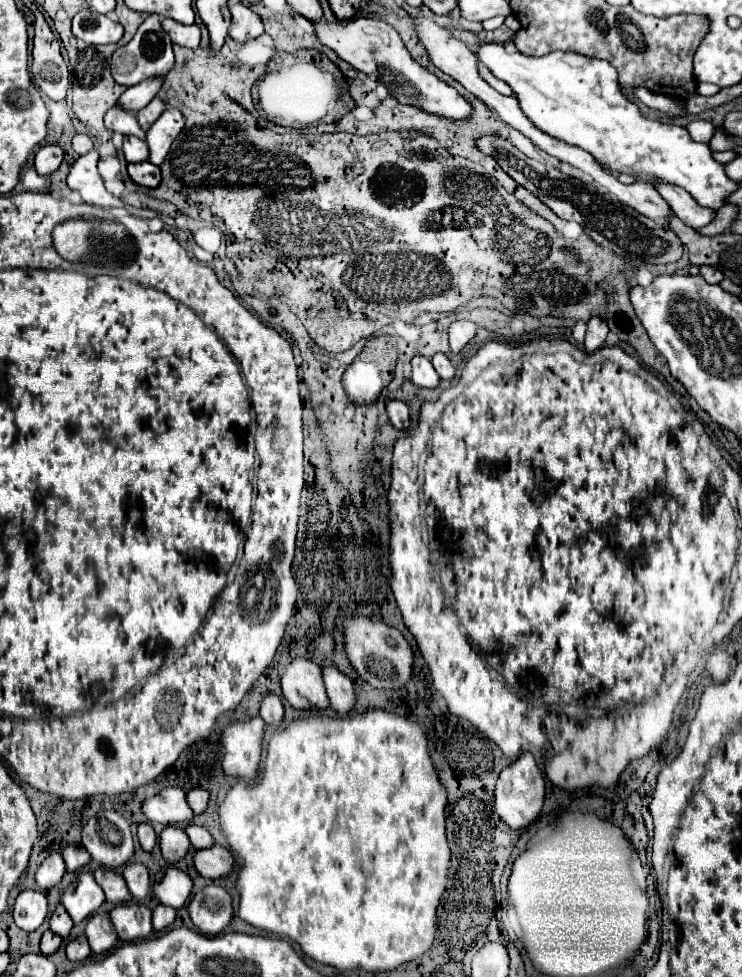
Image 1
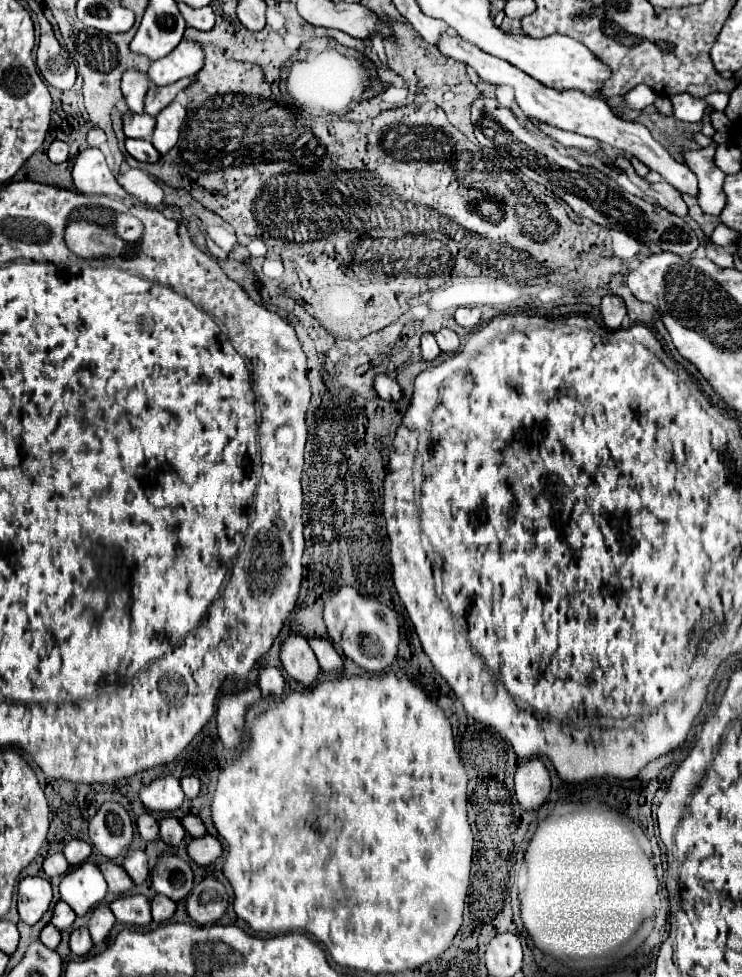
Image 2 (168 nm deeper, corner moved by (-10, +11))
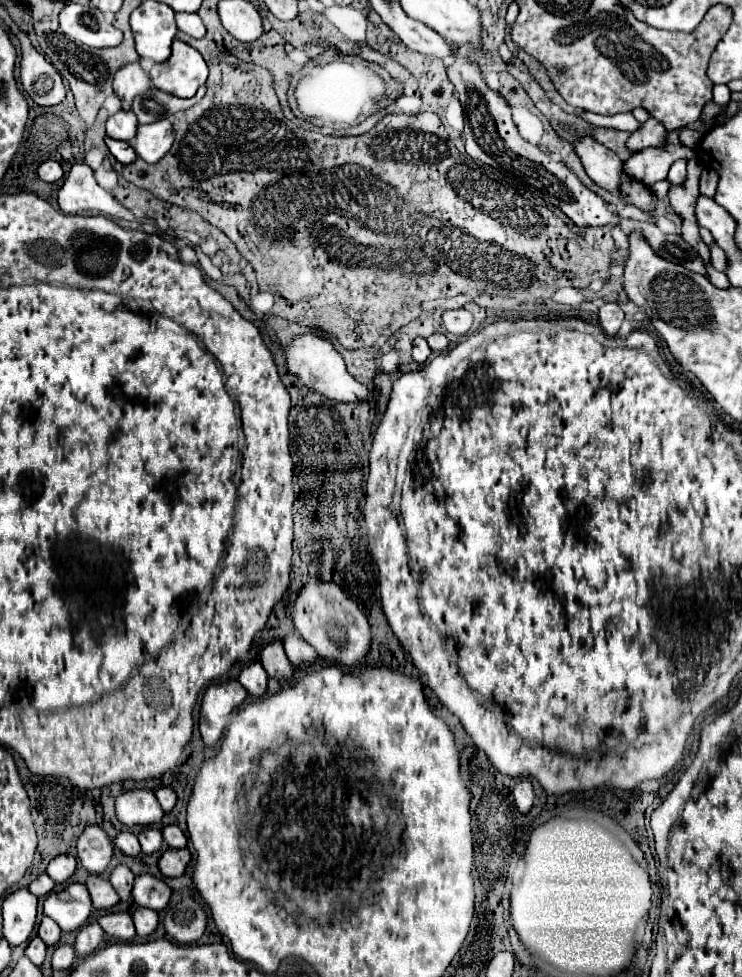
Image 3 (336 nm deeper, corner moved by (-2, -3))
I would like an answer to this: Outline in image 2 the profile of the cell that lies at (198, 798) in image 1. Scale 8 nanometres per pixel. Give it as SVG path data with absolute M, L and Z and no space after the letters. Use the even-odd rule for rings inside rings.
M196 776L180 778L180 786L182 786L182 792L186 794L186 798L196 798L200 792L200 782Z

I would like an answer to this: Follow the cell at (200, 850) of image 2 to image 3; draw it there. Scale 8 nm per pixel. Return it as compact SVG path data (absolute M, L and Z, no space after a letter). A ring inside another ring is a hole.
M168 848L158 866L160 866L160 872L168 878L178 878L186 872L186 866L190 864L192 856L190 856L190 850L188 848L180 848L180 850L174 850L174 848Z

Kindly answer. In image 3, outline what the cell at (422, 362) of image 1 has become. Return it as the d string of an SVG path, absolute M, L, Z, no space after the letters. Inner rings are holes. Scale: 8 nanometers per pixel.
M416 338L416 340L414 340L414 350L412 350L414 360L416 360L418 364L424 364L430 354L432 354L432 352L430 352L430 346L426 344L426 340L424 340L424 338Z

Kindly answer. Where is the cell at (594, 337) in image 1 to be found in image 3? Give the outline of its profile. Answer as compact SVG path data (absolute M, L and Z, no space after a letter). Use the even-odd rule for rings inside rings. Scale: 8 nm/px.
M602 304L600 312L598 312L598 322L602 326L602 330L608 334L608 336L616 336L622 320L624 320L624 312L620 310L618 304Z

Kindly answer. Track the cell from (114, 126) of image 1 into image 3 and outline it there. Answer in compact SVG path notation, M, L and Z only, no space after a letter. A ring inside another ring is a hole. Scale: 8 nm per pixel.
M126 64L114 76L114 92L122 100L122 108L130 110L132 100L150 88L150 76L140 64Z

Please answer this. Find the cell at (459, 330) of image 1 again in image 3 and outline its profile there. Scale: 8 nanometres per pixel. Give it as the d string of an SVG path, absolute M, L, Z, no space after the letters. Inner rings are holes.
M448 310L442 316L442 324L450 334L466 336L472 328L472 314L468 310Z

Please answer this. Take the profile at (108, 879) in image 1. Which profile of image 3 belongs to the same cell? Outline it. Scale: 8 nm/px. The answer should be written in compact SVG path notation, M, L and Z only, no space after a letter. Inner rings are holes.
M90 874L86 880L86 886L88 886L92 904L96 910L110 910L112 906L116 906L120 902L120 896L112 888L112 884L98 874Z

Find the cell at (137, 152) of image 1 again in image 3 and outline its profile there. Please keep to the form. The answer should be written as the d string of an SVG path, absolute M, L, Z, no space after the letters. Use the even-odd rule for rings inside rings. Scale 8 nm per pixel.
M118 112L114 116L108 118L106 122L106 134L114 140L122 140L122 142L130 142L136 136L138 130L138 120L134 116L134 112Z

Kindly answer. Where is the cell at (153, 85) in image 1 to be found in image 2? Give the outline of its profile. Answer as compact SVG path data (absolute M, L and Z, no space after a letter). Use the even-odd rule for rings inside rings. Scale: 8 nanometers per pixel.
M182 38L182 42L176 46L176 50L172 50L168 56L154 60L150 64L148 76L154 84L166 86L180 78L198 74L202 70L202 66L204 66L202 44Z

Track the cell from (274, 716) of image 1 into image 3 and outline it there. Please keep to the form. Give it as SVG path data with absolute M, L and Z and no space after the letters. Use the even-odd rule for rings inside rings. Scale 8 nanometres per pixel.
M254 662L250 666L246 666L240 676L238 676L238 682L248 690L250 696L254 698L260 698L266 694L266 688L268 688L268 676L266 676L266 670L262 668L260 662Z

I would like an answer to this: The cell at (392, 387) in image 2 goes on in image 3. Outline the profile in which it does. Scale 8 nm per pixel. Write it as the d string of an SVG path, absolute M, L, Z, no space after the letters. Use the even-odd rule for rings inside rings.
M316 334L298 336L292 342L292 346L286 346L286 362L288 362L288 370L292 374L300 376L300 380L308 388L312 388L312 390L328 396L330 400L338 400L338 402L360 402L360 400L364 400L364 398L370 396L368 386L356 382L346 372L342 356L334 350L332 342L326 340L326 338L322 338L322 336L316 336ZM312 378L314 378L314 382L312 382Z

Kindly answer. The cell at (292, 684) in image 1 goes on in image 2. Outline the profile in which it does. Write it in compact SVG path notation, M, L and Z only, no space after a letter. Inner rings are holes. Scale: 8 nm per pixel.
M294 634L288 636L282 642L280 648L280 662L284 666L284 670L288 672L288 676L292 676L294 680L302 682L302 684L312 684L320 672L318 660L312 652L312 648L306 644L306 638Z

